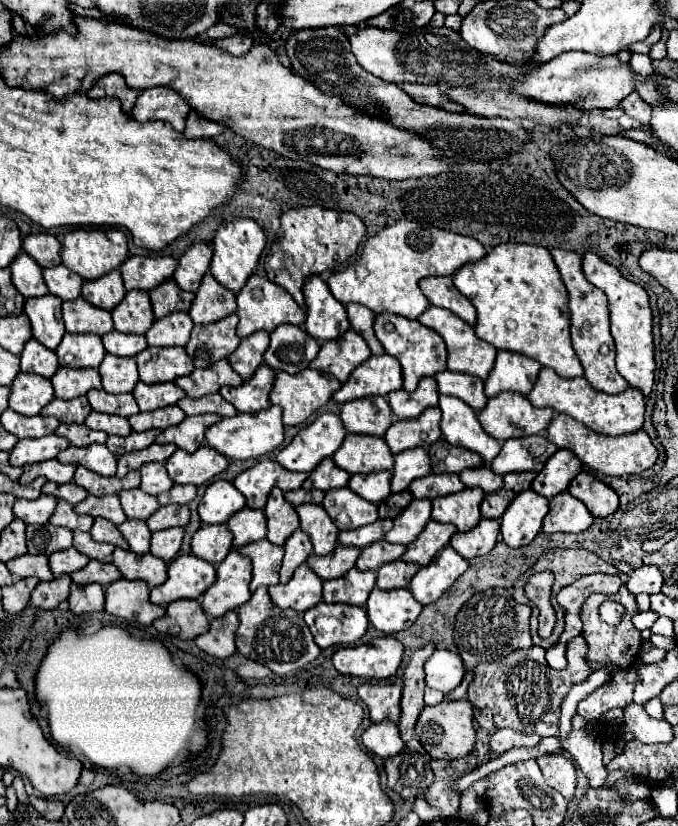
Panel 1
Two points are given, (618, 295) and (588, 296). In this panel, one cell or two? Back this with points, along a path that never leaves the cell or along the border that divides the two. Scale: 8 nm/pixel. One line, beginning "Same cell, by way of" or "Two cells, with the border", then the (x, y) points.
Two cells, with the border (582, 256), (582, 270), (585, 274), (585, 279), (597, 287), (597, 289), (603, 291), (607, 296), (610, 332), (616, 347), (616, 368), (622, 375)

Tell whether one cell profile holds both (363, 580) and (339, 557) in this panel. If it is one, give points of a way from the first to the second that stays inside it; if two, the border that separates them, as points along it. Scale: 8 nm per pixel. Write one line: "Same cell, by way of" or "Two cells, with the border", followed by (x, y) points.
Two cells, with the border (323, 581), (338, 579), (339, 577), (345, 575), (347, 571), (350, 571), (353, 567), (356, 566)

